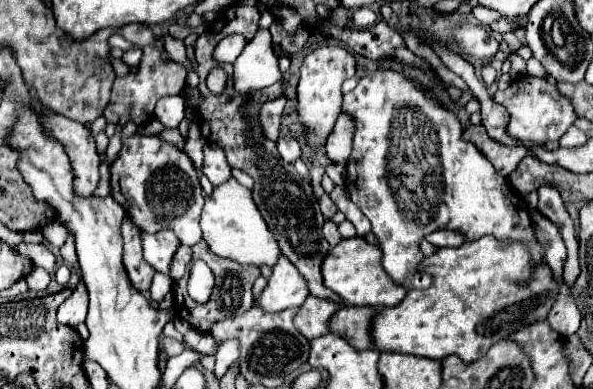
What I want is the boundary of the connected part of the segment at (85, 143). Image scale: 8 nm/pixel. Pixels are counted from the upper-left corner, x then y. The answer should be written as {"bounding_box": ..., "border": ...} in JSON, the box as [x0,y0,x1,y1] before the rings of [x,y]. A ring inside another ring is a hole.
{"bounding_box":[43,113,101,197],"border":[[[47,113],[43,119],[45,127],[53,133],[53,137],[61,139],[61,143],[67,147],[71,167],[75,173],[75,191],[85,197],[93,195],[101,179],[99,175],[101,161],[91,131],[85,125],[71,121],[63,115]]]}

